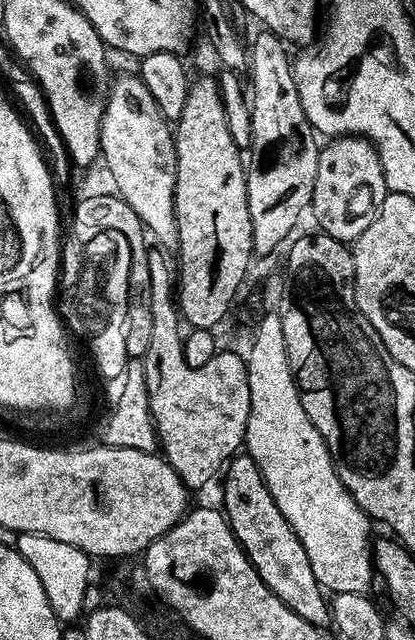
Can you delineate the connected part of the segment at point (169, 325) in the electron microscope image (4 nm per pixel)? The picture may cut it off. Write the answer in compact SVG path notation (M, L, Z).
M157 245L148 246L147 255L152 321L148 349L140 362L146 378L150 419L166 463L179 475L183 486L193 489L204 486L243 450L250 416L246 361L236 353L222 349L200 368L190 368L185 363L178 327L170 316L176 295L172 263L170 267L167 252Z

